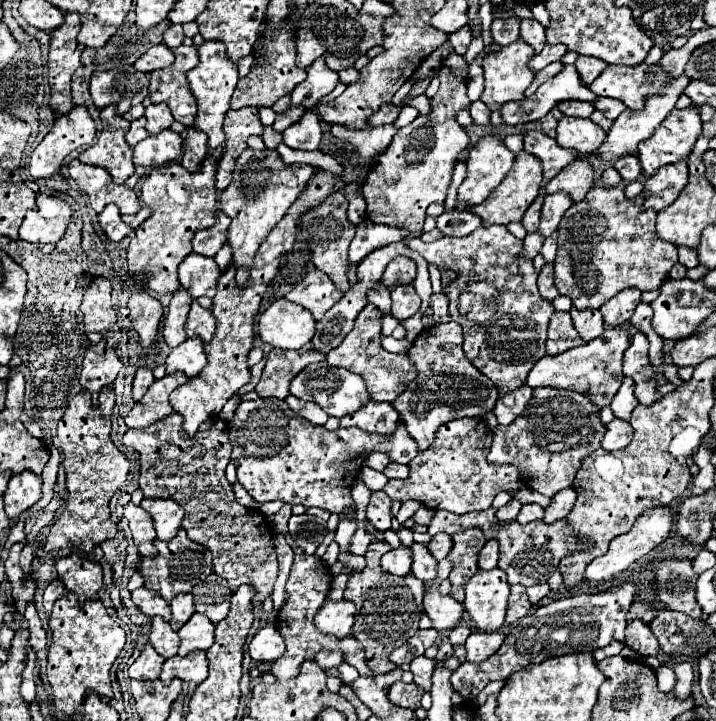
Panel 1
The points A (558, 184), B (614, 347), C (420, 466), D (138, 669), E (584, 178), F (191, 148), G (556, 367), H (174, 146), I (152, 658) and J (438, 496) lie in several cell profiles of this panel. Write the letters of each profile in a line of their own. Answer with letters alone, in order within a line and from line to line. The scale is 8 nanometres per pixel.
A E
B G
C J
D I
F
H

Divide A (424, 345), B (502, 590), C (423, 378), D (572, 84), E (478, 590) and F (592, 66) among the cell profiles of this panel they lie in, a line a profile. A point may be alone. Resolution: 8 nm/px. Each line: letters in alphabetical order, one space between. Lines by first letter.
A C
B E
D
F

